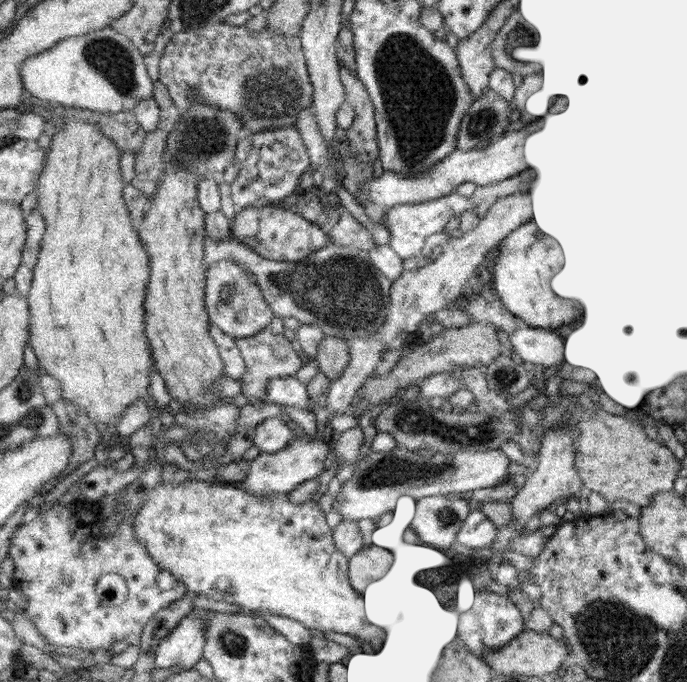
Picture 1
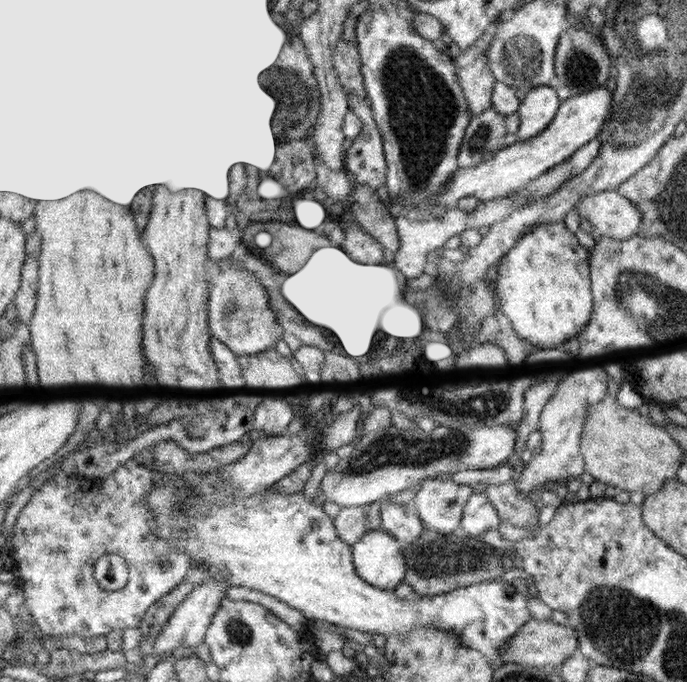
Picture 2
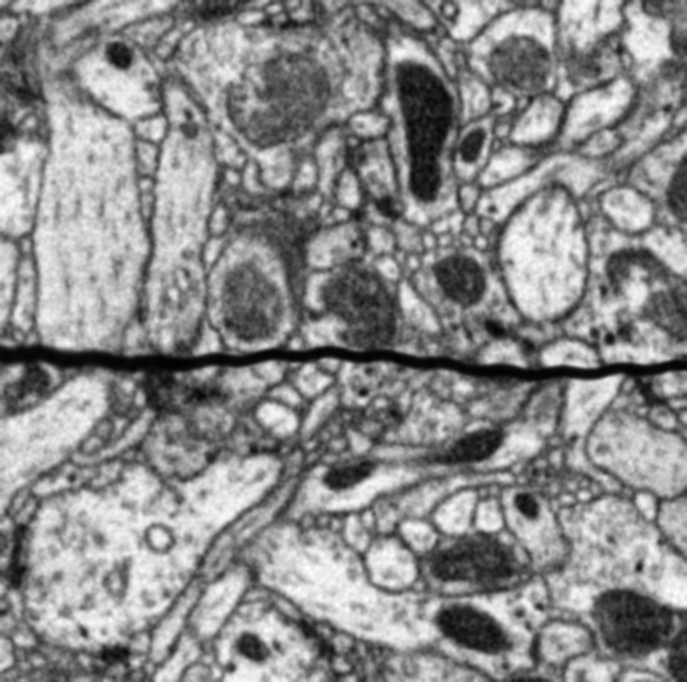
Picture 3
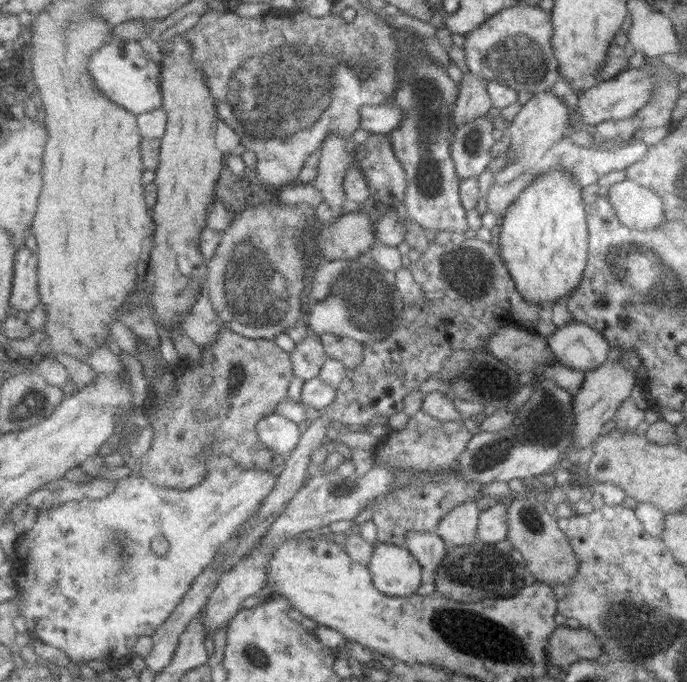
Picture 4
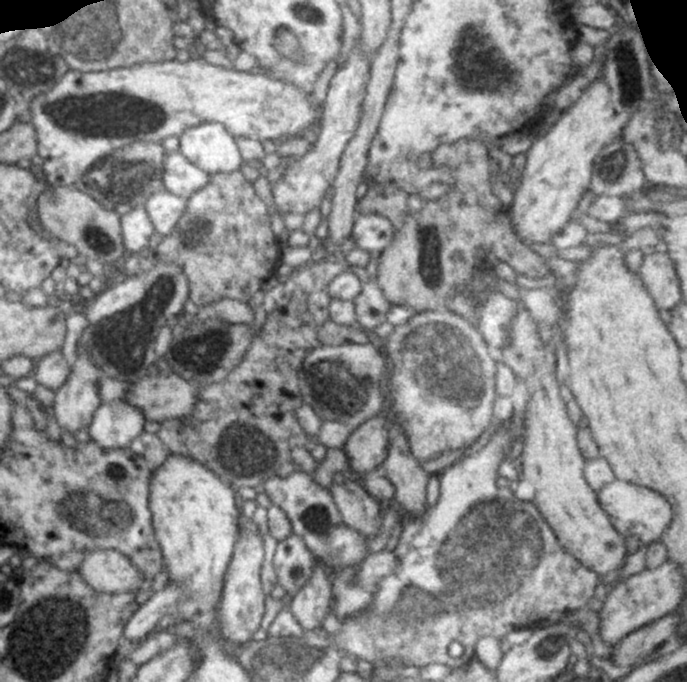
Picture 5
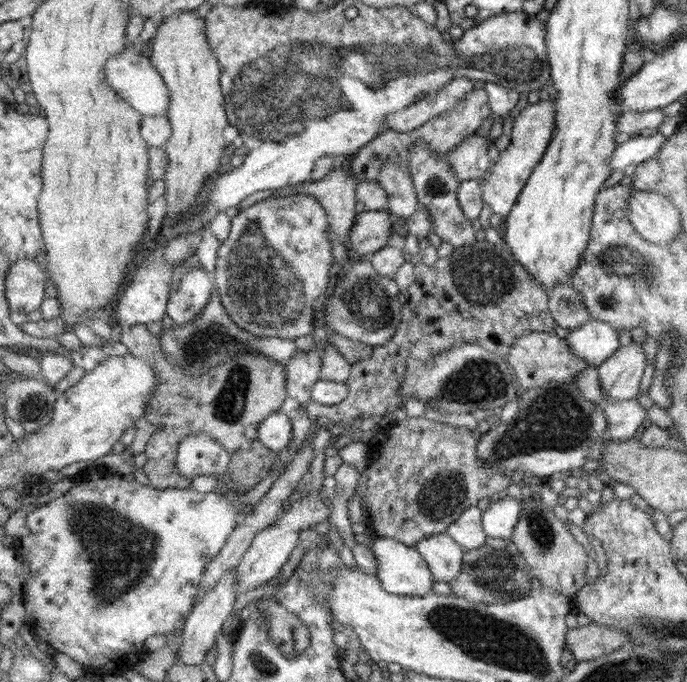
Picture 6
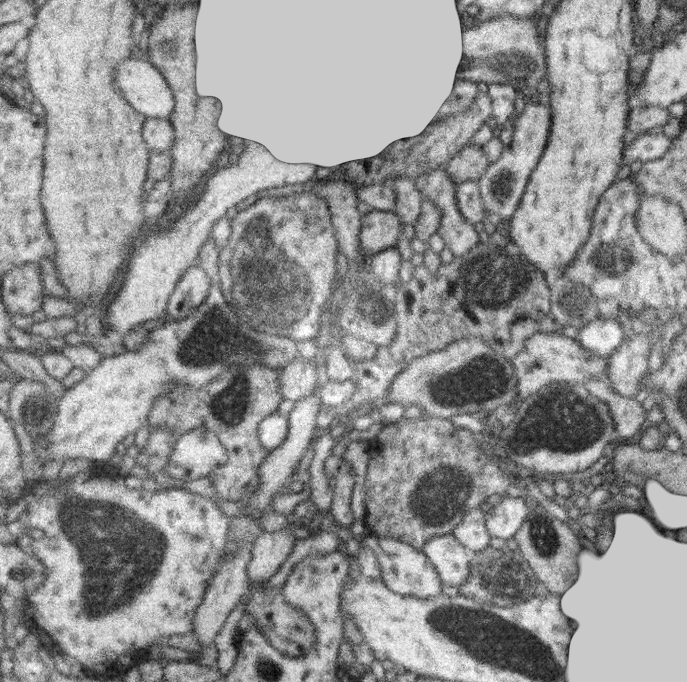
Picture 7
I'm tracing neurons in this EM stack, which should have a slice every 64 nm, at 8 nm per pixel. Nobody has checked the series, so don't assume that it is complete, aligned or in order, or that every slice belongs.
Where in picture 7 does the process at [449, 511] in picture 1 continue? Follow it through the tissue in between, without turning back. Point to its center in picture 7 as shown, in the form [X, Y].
[473, 532]

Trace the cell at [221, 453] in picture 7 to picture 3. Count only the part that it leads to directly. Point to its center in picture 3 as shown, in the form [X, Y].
[63, 559]

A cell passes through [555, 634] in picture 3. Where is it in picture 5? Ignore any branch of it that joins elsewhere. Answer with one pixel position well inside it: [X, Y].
[18, 143]

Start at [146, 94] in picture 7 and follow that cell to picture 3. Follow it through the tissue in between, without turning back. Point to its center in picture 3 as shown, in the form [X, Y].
[118, 74]

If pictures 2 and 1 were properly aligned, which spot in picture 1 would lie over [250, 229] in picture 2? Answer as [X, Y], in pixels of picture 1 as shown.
[249, 216]

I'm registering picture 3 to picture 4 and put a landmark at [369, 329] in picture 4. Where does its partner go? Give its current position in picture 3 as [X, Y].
[369, 344]

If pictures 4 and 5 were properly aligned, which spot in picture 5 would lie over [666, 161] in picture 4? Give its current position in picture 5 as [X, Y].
[107, 625]

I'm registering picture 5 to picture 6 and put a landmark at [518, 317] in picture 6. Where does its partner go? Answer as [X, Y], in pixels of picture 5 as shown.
[189, 426]

